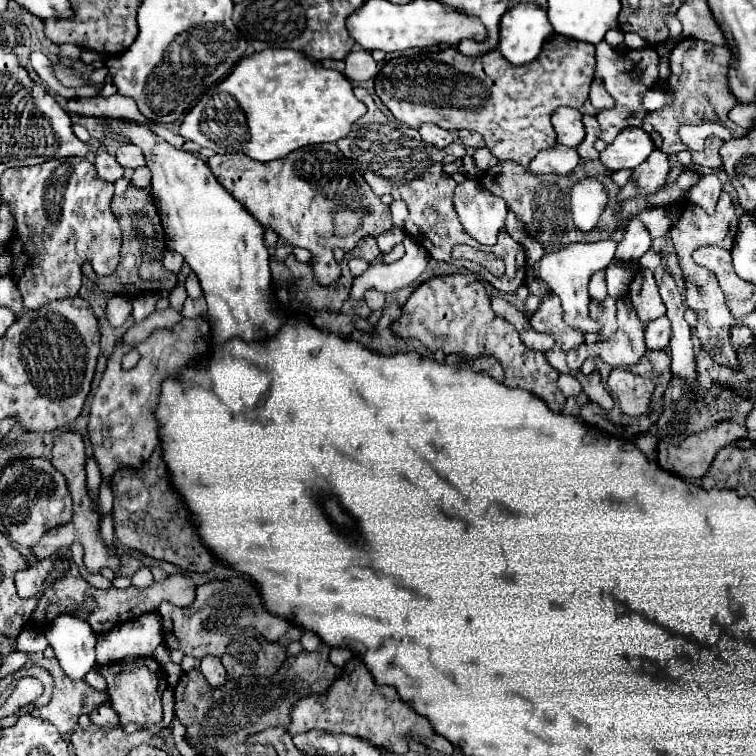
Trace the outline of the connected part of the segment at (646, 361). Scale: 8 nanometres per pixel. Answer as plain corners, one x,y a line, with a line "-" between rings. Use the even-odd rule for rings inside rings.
647,351
643,355
643,359
637,363
639,375
647,377
655,383
655,391
653,391
653,399
651,399
651,407
659,405
657,399
661,399
661,393
667,389
669,381
671,381
671,371
669,371
669,363
671,357
667,351

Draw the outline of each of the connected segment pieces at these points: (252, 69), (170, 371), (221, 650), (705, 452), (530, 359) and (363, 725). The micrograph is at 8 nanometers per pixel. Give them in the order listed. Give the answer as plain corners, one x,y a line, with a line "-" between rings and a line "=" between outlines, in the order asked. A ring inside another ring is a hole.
265,49
243,57
227,79
213,87
187,115
187,139
215,153
245,153
257,161
281,159
287,153
319,143
335,143
351,131
351,125
365,115
365,105
353,95
343,73
325,69
319,61
291,49
=
205,317
181,319
173,329
157,329
143,343
137,345
141,359
133,369
121,367
121,357
131,349
117,343
99,383
99,391
91,403
89,415
89,439
93,455
101,467
103,477
111,477
121,465
141,467
159,443
159,421
155,419
155,407
161,395
161,383
169,377
179,379
191,359
201,359
209,353
209,347
199,349
199,341
209,341
209,321
=
235,575
231,579
213,579
205,585
199,585
195,595
195,603
191,607
175,607
173,603
161,603
159,615
163,621
163,639
169,649
181,649
185,655
193,655
195,659
201,659
205,655
225,655
227,645
231,641
231,635
235,629
249,623
249,627
255,627
267,641
279,641
291,623
283,617
271,615
263,607
263,597
259,593
259,587
241,575
-
171,631
177,639
171,639
=
723,421
723,423
717,423
713,427
709,427
707,431
701,431
701,433
695,433
695,435
689,435
681,445
665,445
661,443
659,445
659,465
683,479
699,479
707,473
709,465
713,463
715,455
719,449
727,447
729,443
737,441
737,439
743,439
747,435
745,427
743,425
737,425
733,421
=
473,273
439,275
421,283
409,295
407,303
401,309
401,317
391,325
391,331
401,339
419,339
429,349
429,353
457,353
469,359
495,357
505,369
507,387
521,387
537,395
547,403
551,411
561,413
565,407
565,397
557,387
559,373
547,363
541,351
531,351
521,343
519,333
511,323
499,319
493,313
483,281
479,281
=
353,657
341,671
339,679
329,687
323,695
307,695
291,709
291,725
289,733
297,735
311,729
323,729
331,733
347,733
353,737
361,737
385,751
395,755
403,755
411,737
431,739
435,737
435,729
427,721
427,717
415,713
415,709
399,697
399,693
389,685
377,685
371,671
363,663
363,659

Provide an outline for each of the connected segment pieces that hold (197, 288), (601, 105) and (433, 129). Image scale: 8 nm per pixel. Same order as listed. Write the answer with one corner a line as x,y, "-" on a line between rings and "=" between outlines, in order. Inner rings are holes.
193,273
187,277
185,287
187,287
187,295
189,295
191,299
199,299
199,297
203,297
203,289
201,289
201,285
199,285
199,279
197,279
=
593,81
589,101
591,101
591,105
593,105
597,111
599,111
599,109
605,109
605,107
613,107
613,103
615,103
615,101
609,97
609,93
603,89
601,81
=
433,123
421,125
419,127
419,133
421,133
423,141
427,141
427,143
439,147
439,149
445,149
449,143
453,143
453,135
449,131
445,131
445,129
433,125

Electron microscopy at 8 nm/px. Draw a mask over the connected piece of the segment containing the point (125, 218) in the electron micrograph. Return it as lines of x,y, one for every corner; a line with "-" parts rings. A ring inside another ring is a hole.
127,187
121,197
113,197
111,209
119,219
121,233
123,233
123,247
121,247
121,263
117,265
115,273
109,277
93,277
93,281
105,293
113,295
127,295
137,297
139,291
171,291
177,287
177,275
167,271
161,263
165,251
165,233
161,229
161,219
151,197
149,189

